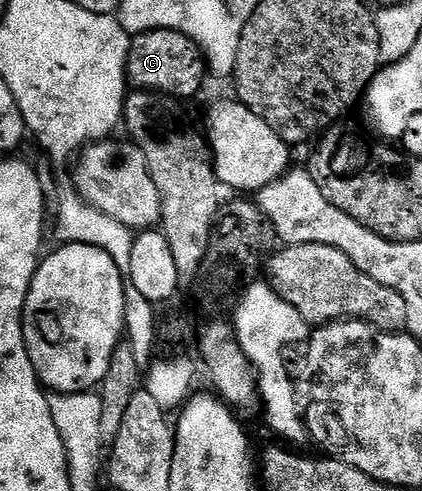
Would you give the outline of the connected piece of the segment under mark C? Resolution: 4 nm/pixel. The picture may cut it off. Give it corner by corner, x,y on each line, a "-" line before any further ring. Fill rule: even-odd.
150,30
138,32
131,37
126,62
127,83
133,89
146,92
161,92
174,96
181,102
188,102
191,96
200,92
206,77
204,52
186,34
178,30

